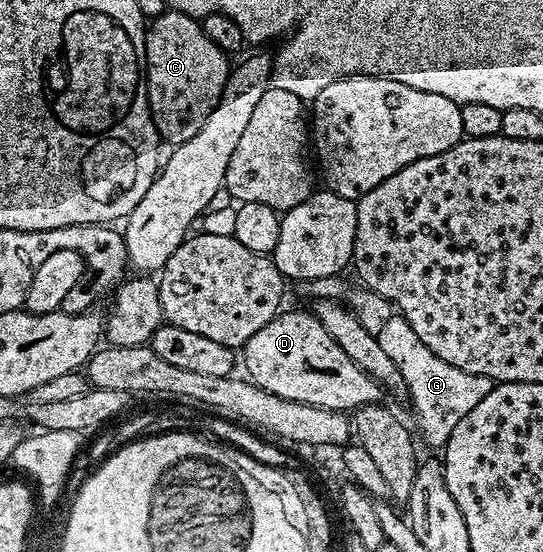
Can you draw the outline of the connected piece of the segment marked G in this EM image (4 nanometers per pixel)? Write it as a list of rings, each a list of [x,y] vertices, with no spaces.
[[[400,314],[389,318],[376,338],[381,349],[392,358],[393,364],[401,372],[404,389],[411,398],[416,414],[415,422],[420,431],[416,428],[418,439],[436,450],[442,449],[461,418],[467,416],[492,391],[495,383],[487,376],[465,372],[434,355]]]

